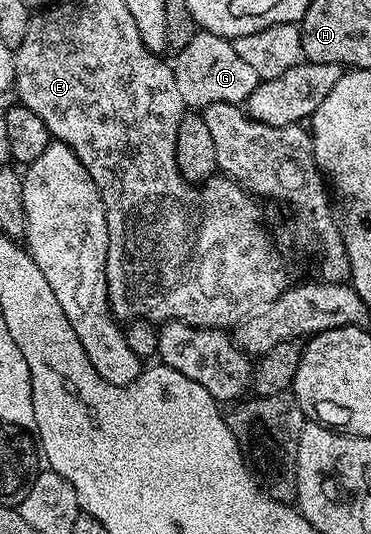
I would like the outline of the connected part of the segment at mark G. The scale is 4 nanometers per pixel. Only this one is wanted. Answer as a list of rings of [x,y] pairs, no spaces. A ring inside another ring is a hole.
[[[203,30],[197,31],[184,49],[175,53],[171,66],[174,82],[178,82],[178,94],[182,94],[182,102],[192,110],[203,110],[218,102],[243,105],[261,81],[253,68],[239,56],[238,50],[234,50],[229,37],[215,36],[213,32]]]

